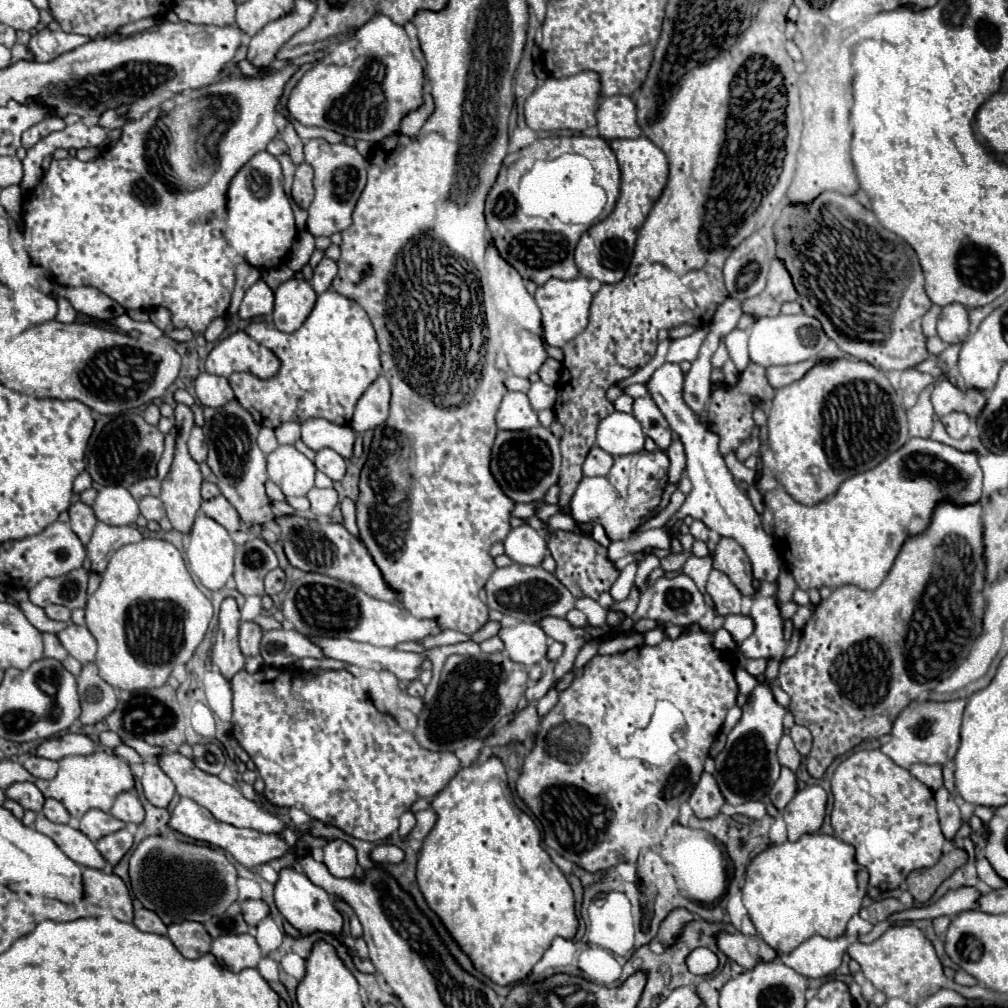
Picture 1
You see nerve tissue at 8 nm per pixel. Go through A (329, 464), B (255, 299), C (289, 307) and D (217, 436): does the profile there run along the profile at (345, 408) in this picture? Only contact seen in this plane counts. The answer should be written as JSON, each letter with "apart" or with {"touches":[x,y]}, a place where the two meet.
{"A":"apart","B":{"touches":[255,319]},"C":{"touches":[299,326]},"D":{"touches":[247,410]}}

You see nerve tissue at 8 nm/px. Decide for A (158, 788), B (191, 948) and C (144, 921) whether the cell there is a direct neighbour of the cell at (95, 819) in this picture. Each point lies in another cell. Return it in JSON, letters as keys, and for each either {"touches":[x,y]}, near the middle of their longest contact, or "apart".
{"A":"apart","B":"apart","C":"apart"}

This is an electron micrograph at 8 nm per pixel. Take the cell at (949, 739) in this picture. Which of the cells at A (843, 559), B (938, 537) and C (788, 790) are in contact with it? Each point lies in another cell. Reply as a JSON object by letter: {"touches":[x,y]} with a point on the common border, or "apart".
{"A":"apart","B":{"touches":[903,709]},"C":"apart"}

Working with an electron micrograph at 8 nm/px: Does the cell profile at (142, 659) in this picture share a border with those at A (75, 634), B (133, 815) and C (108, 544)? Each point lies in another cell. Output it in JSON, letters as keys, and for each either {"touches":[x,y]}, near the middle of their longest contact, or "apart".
{"A":{"touches":[91,633]},"B":"apart","C":{"touches":[118,549]}}

